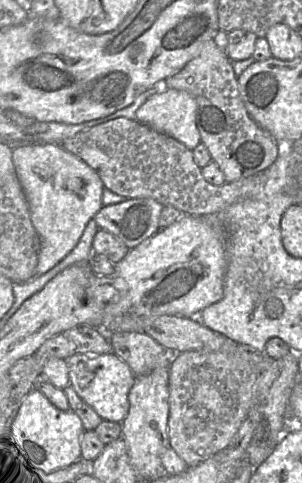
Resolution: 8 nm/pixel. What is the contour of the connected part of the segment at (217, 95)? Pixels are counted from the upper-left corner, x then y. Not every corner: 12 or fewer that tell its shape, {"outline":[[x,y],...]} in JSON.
{"outline":[[216,42],[166,78],[195,98],[201,142],[226,182],[276,161]]}

